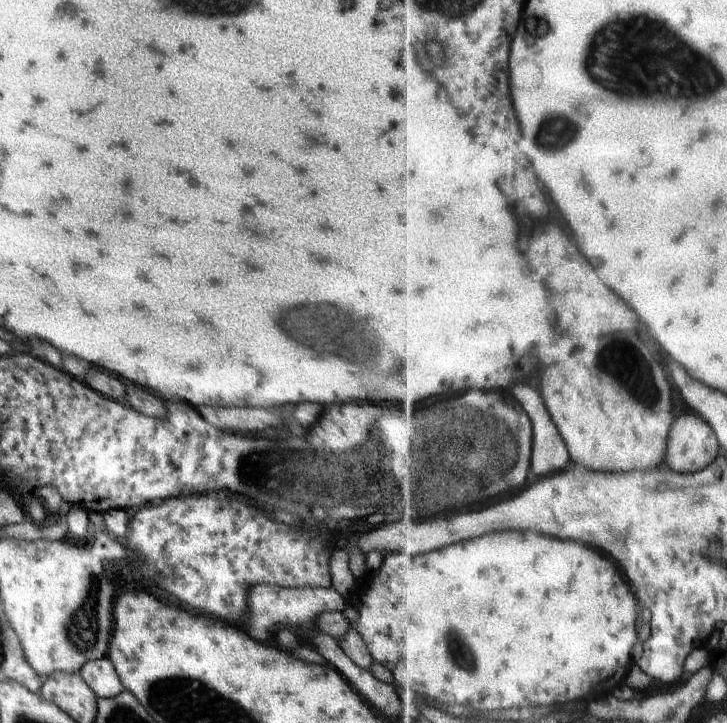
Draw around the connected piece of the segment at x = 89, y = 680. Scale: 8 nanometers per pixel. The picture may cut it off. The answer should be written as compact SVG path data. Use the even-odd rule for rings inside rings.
M108 656L89 661L78 673L96 697L115 698L125 689Z

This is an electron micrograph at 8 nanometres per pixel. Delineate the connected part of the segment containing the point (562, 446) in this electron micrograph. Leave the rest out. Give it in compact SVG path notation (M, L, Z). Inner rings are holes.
M518 384L512 388L512 392L524 404L535 424L532 471L536 474L536 480L564 470L572 456L542 394L528 384Z

